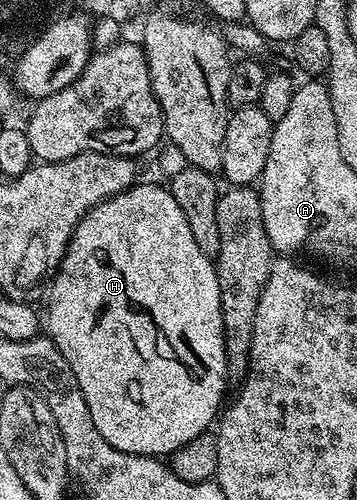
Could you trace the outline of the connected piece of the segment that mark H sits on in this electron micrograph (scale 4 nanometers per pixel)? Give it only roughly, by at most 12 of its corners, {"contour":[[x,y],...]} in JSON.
{"contour":[[171,189],[86,212],[47,337],[94,428],[170,456],[230,383]]}

